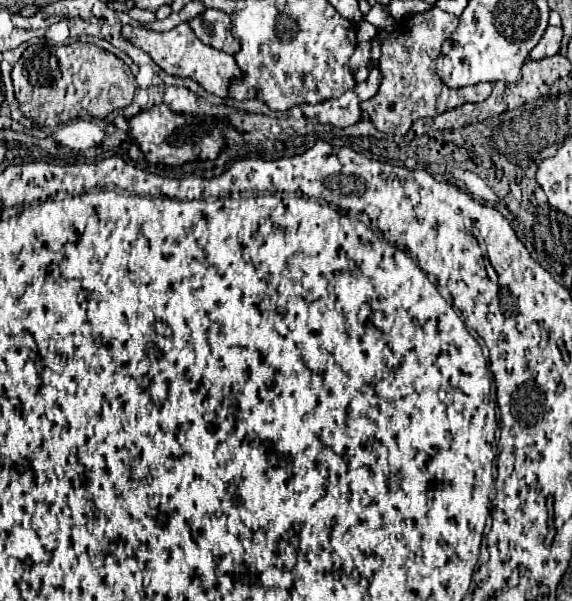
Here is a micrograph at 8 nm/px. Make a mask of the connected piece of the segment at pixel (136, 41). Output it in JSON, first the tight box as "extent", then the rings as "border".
{"extent":[121,22,241,98],"border":[[[181,22],[179,26],[175,26],[173,30],[169,32],[153,32],[153,30],[147,30],[143,26],[139,28],[133,28],[133,26],[123,26],[121,28],[121,34],[125,40],[129,40],[133,46],[141,48],[143,52],[147,52],[153,62],[157,66],[161,66],[167,74],[173,74],[173,76],[185,76],[185,78],[195,78],[207,92],[215,94],[215,96],[221,96],[225,98],[227,96],[227,86],[233,78],[241,76],[241,70],[237,68],[235,64],[235,58],[231,54],[225,54],[221,50],[215,50],[207,44],[203,44],[195,34],[193,30],[189,28],[187,22]]]}

